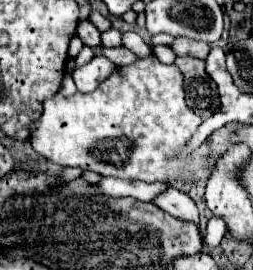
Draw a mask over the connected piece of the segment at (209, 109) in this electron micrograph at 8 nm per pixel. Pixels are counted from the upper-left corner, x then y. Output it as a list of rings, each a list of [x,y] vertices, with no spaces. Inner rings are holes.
[[[182,56],[174,60],[174,66],[184,76],[184,90],[186,90],[186,102],[188,106],[202,118],[212,116],[220,110],[220,94],[216,82],[208,78],[206,64],[202,60]]]

